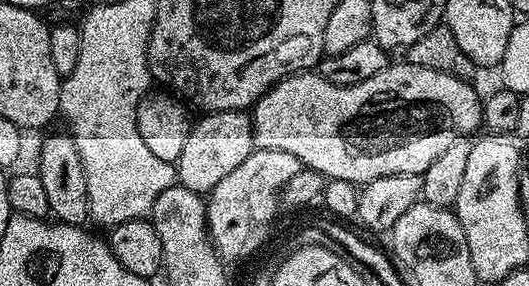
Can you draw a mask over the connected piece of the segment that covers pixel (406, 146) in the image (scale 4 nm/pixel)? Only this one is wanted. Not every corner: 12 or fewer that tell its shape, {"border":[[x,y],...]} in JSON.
{"border":[[388,63],[282,77],[256,149],[357,187],[482,126],[471,81]]}

